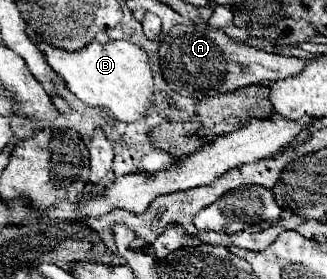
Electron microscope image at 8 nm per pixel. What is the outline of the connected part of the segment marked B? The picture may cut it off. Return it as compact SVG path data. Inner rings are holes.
M113 40L109 44L93 42L81 52L61 52L45 42L37 42L49 66L61 76L67 88L93 108L107 108L119 122L139 122L147 118L147 110L155 106L153 74L149 56L139 46L127 40Z

